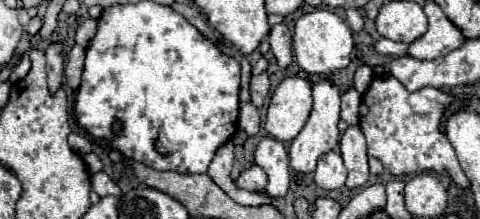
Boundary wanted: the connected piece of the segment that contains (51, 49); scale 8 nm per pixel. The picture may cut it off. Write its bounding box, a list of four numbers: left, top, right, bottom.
[45,43,65,93]

